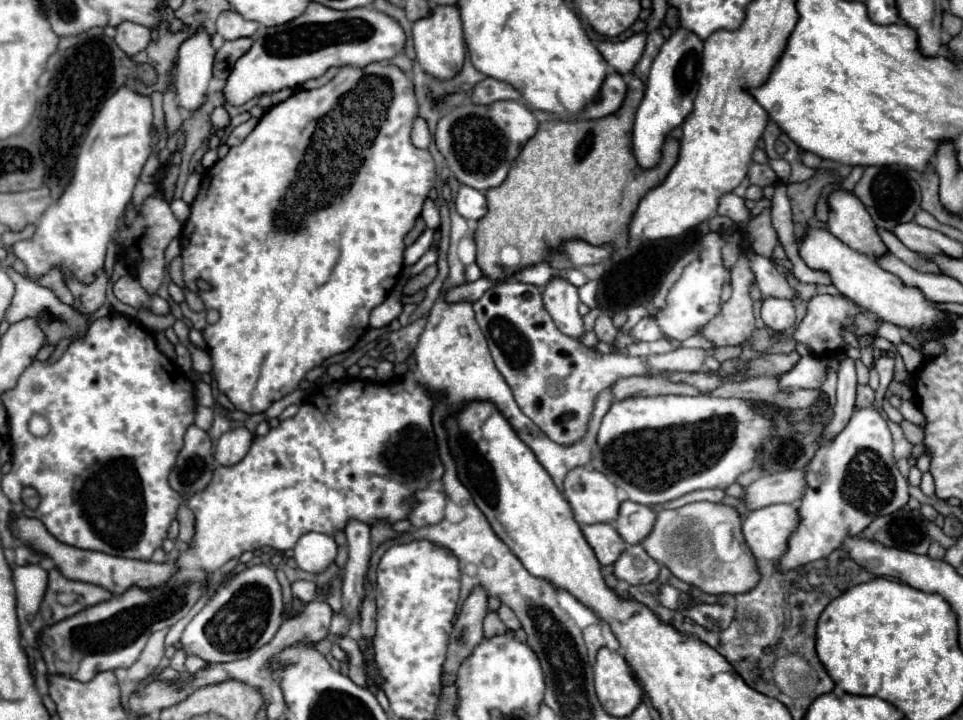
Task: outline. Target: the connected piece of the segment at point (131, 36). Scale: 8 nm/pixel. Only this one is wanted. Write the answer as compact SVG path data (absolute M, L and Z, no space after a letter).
M123 22L119 24L115 34L115 42L119 44L119 48L127 54L127 56L135 56L137 52L141 52L149 42L151 42L151 30L135 24L135 22Z

